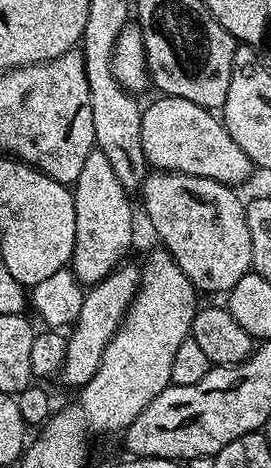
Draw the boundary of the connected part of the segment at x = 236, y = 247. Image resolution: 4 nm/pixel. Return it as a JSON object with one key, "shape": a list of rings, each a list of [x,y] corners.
{"shape":[[[150,172],[142,181],[140,199],[151,228],[199,292],[229,292],[254,265],[246,208],[234,194],[231,187],[216,180],[187,174]]]}

